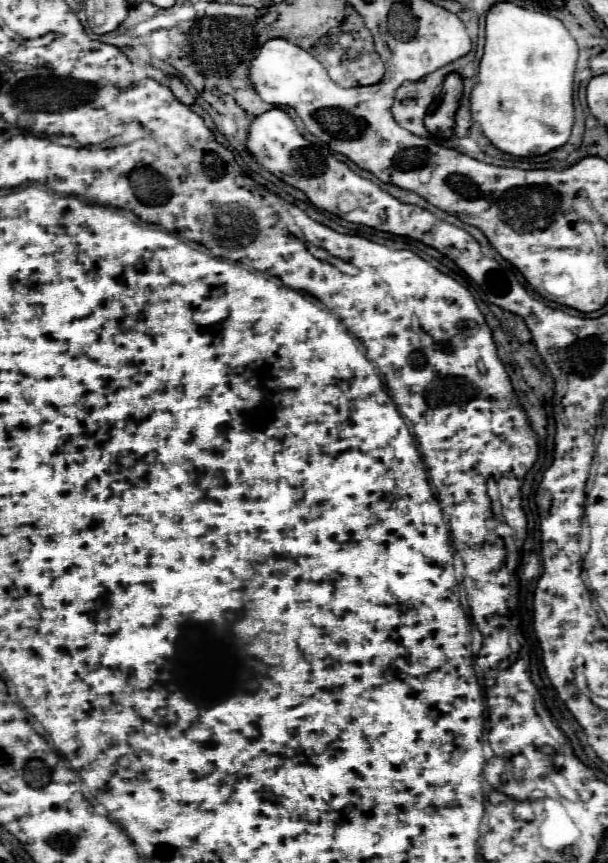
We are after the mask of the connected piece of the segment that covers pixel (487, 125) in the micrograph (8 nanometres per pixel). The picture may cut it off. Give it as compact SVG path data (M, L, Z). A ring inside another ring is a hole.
M498 2L486 16L486 46L478 70L478 84L470 94L472 120L476 120L484 136L502 152L512 156L540 156L564 146L570 138L574 122L574 70L578 60L578 44L566 26L550 14L532 12L512 2Z

